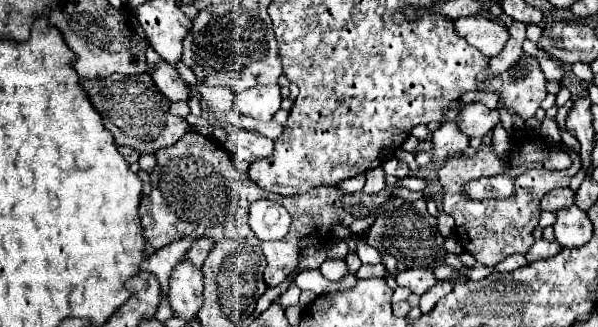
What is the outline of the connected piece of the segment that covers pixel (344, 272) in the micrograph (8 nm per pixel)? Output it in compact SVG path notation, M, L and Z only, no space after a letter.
M327 259L327 261L319 267L319 271L321 271L323 277L329 279L329 281L341 281L343 277L349 275L349 267L347 267L347 263L345 263L343 259Z

